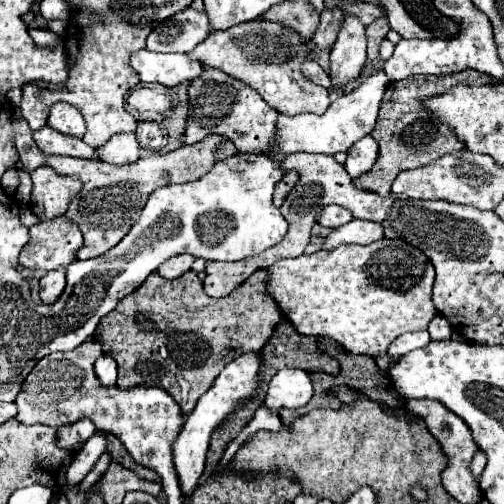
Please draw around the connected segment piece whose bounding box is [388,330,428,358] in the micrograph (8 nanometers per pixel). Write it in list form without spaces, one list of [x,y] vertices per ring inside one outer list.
[[[424,330],[424,332],[402,334],[402,336],[398,336],[398,338],[392,342],[392,346],[388,348],[388,354],[394,356],[394,358],[398,358],[398,356],[402,356],[402,354],[406,354],[406,352],[410,352],[410,350],[422,348],[422,346],[426,346],[426,344],[428,344],[428,332],[426,332],[426,330]]]

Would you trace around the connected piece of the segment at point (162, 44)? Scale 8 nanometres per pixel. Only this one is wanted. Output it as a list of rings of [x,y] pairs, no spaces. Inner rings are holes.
[[[186,8],[168,20],[160,22],[146,40],[146,50],[152,52],[190,52],[210,34],[206,12]]]

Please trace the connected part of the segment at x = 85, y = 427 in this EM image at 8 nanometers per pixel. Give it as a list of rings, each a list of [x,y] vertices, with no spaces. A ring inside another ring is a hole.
[[[88,418],[78,420],[72,426],[62,426],[58,430],[58,446],[62,446],[64,450],[74,450],[78,452],[82,448],[82,444],[96,432],[96,426],[92,426],[92,422]]]

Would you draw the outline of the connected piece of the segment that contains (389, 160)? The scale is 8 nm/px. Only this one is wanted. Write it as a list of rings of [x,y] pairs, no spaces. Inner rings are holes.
[[[464,70],[464,72],[456,72],[448,76],[408,76],[400,82],[388,84],[388,90],[380,104],[378,122],[372,130],[372,136],[380,144],[380,154],[370,172],[362,174],[362,178],[354,178],[356,188],[380,194],[380,196],[390,196],[390,186],[402,170],[420,168],[424,164],[438,160],[444,154],[452,154],[464,148],[464,142],[460,142],[456,134],[452,134],[452,130],[448,130],[448,126],[440,122],[440,118],[436,118],[430,110],[424,110],[424,98],[444,94],[444,90],[456,84],[464,84],[464,86],[484,86],[486,84],[488,86],[496,82],[488,74],[482,74],[476,70]]]

